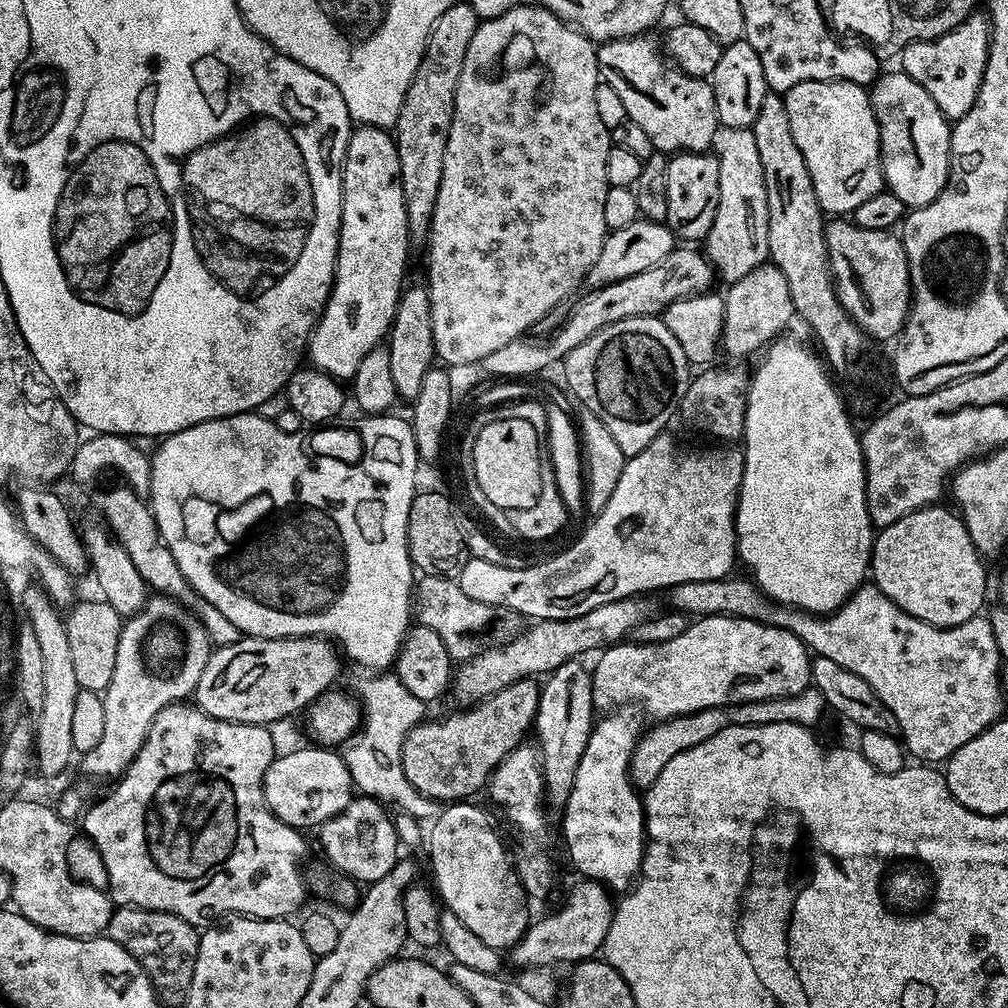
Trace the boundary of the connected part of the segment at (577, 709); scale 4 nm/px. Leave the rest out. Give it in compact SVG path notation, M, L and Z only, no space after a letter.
M576 658L566 661L549 672L540 684L534 737L544 771L544 794L549 809L563 809L570 798L574 774L578 774L578 762L582 762L582 754L586 754L586 742L590 742L592 725L598 716L594 706L592 674L580 662Z

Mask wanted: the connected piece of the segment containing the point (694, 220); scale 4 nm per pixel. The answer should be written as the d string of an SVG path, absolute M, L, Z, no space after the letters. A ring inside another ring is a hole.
M678 152L668 161L666 170L666 223L677 241L703 242L714 226L714 214L718 214L718 155L706 152Z

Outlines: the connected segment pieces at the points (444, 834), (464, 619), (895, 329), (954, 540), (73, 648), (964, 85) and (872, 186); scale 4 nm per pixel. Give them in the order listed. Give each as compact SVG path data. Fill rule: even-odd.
M452 802L448 808L439 813L431 821L432 829L427 829L426 844L428 840L428 860L432 863L432 876L436 879L435 891L442 901L443 907L449 912L458 914L462 922L473 934L478 934L486 946L501 950L511 950L522 938L522 934L528 929L530 915L528 916L529 897L524 887L520 885L520 879L514 867L513 857L508 857L492 820L479 808L476 802Z
M421 575L414 588L414 616L419 627L434 630L434 634L442 638L452 661L471 660L474 654L499 649L520 635L522 617L519 612L473 600L469 589L456 582L446 576Z
M848 218L829 219L824 233L832 280L842 306L865 337L895 341L912 310L914 291L903 239L891 231L866 230Z
M940 507L920 508L875 533L870 580L906 614L935 628L953 628L981 615L988 572L963 520L951 507Z
M103 598L95 599L71 605L66 616L66 639L70 642L70 655L74 662L74 674L78 677L78 686L85 692L102 694L110 686L110 678L114 678L122 618L118 610L114 610L114 606L110 606Z
M987 15L967 16L958 26L951 28L937 40L915 40L901 50L898 57L899 67L938 105L938 110L950 122L961 120L974 106L978 90L982 86L982 74L986 70L988 41L990 39L990 21Z
M845 80L798 82L798 86L783 93L783 98L794 142L798 142L798 150L802 150L806 170L810 170L810 178L814 182L814 194L818 194L818 202L825 213L851 214L862 202L885 191L884 171L880 161L880 131L872 109L872 97L865 85Z

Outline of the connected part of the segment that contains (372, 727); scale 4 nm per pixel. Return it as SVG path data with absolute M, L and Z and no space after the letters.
M376 674L364 688L362 695L362 723L342 745L342 755L350 770L350 778L357 793L374 800L394 804L403 815L415 816L424 822L435 817L437 801L410 786L406 770L402 770L402 746L406 734L415 724L425 719L426 701L410 694L395 674Z

